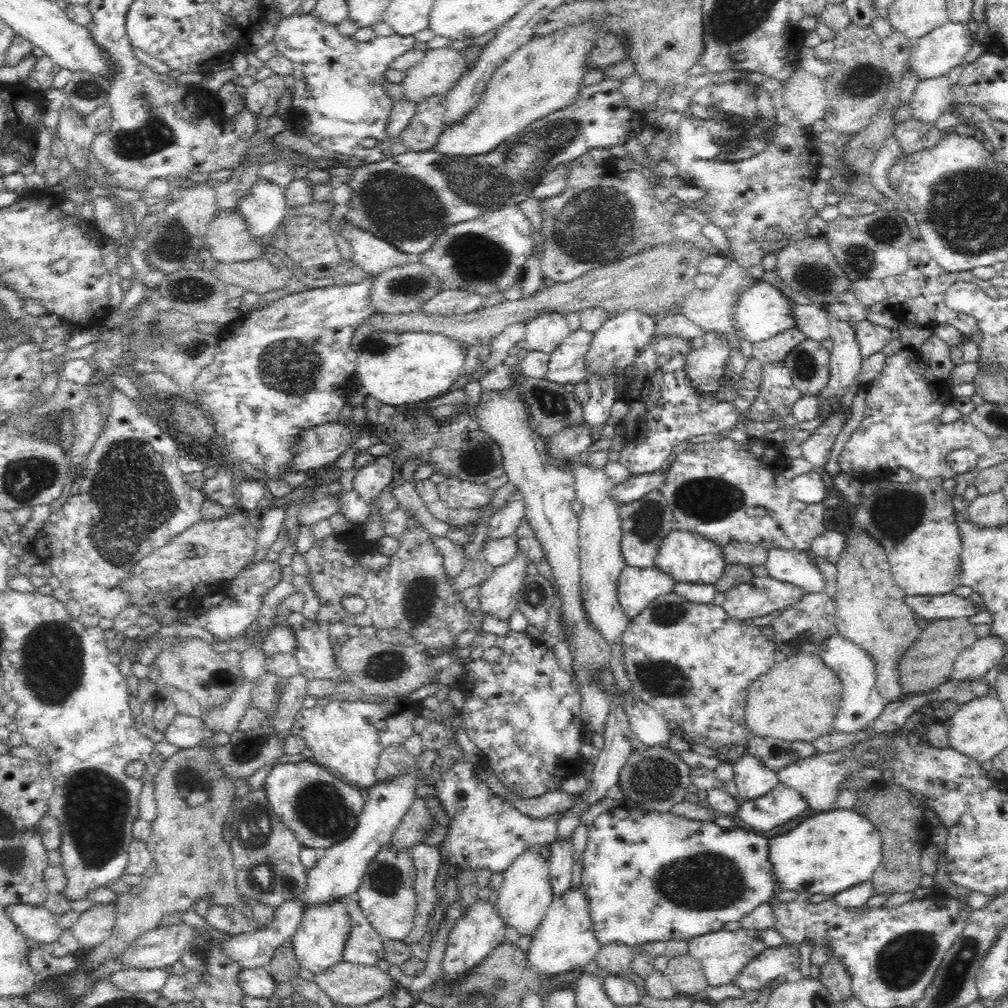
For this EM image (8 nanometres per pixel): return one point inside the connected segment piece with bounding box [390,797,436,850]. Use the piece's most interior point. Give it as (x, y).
(413, 829)

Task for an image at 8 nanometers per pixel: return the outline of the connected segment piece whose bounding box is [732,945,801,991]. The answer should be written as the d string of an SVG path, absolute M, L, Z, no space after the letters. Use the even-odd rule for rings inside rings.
M794 945L767 948L754 959L749 960L744 970L740 972L740 976L732 983L744 991L760 991L778 976L799 970L800 963L799 950Z

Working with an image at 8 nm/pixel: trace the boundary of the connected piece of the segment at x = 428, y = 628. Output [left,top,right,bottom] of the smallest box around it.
[303,521,478,657]

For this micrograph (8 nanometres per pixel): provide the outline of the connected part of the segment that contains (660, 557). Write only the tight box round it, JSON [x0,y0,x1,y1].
[655,530,727,584]

